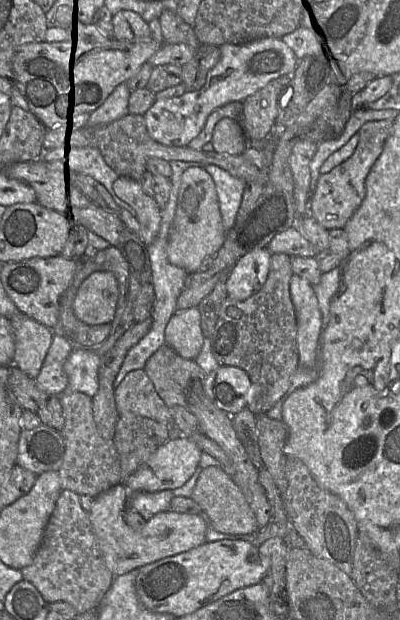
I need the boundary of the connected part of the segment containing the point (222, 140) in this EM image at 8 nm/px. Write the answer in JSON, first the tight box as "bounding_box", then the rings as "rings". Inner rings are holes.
{"bounding_box":[209,118,247,155],"rings":[[[223,118],[213,129],[209,142],[217,154],[241,155],[247,147],[247,139],[241,125],[235,119]]]}

